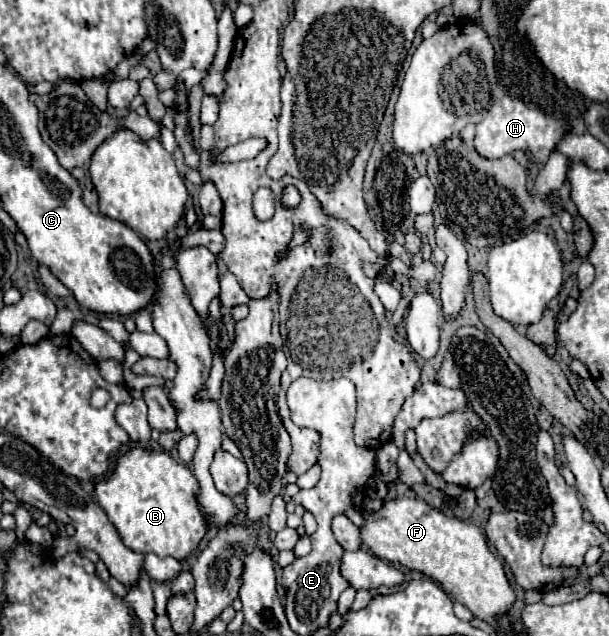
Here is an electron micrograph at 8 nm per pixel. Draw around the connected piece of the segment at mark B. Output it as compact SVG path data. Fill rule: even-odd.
M133 446L119 456L115 470L105 480L95 484L95 498L97 498L99 506L105 510L111 524L117 528L117 532L127 548L131 548L133 552L139 552L139 554L155 552L159 558L173 556L177 560L183 560L197 548L197 544L201 542L201 538L207 532L205 516L199 510L199 504L195 498L197 490L199 490L197 478L185 464L177 462L173 456L169 456L163 450Z

